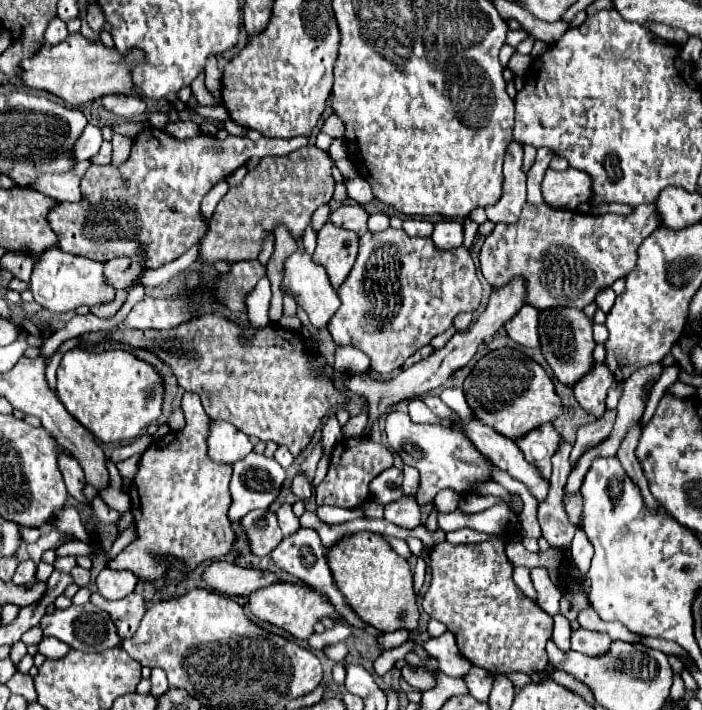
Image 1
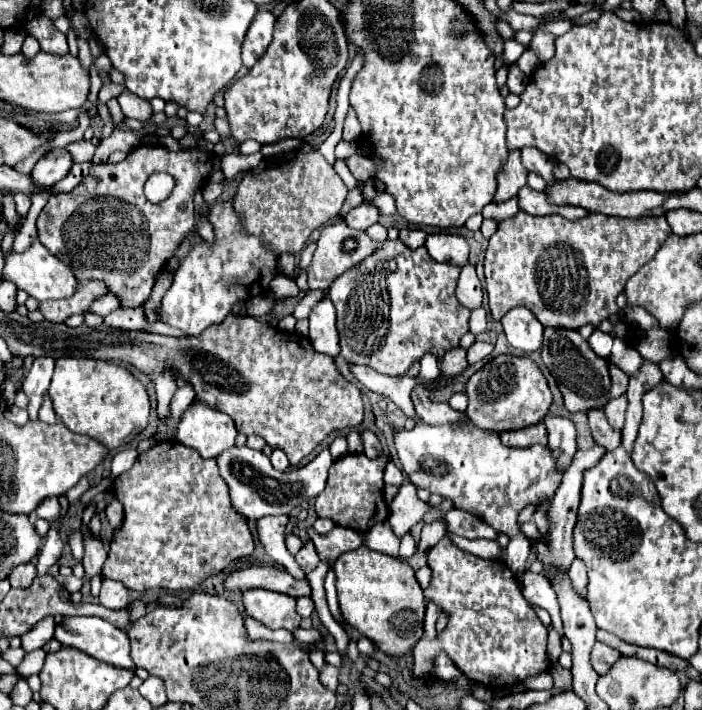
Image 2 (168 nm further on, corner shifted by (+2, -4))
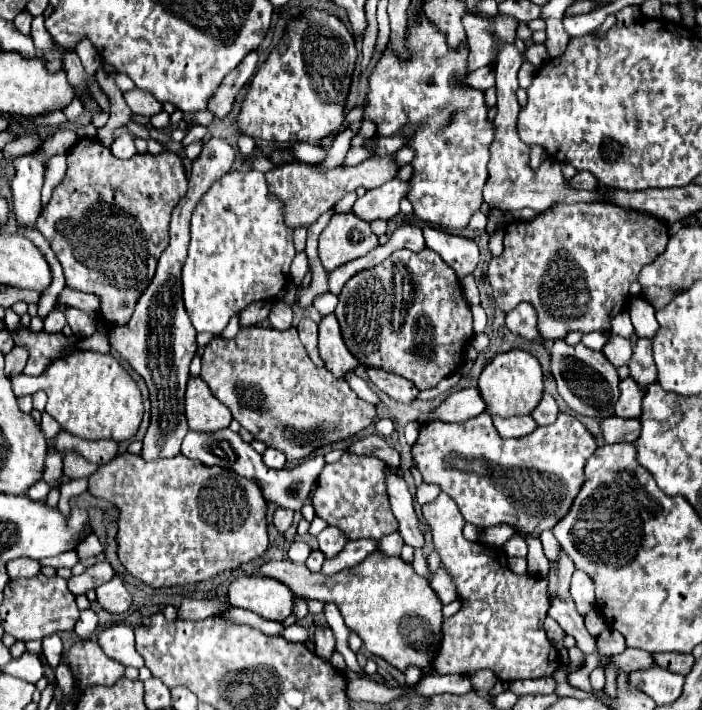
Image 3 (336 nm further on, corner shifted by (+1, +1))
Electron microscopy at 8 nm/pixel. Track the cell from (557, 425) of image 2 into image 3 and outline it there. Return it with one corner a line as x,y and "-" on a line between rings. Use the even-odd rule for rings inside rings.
544,392
544,398
540,400
540,404
534,408
532,412
532,418
536,420
536,424
554,424
556,418
558,418
560,410
558,410
558,404
554,402
554,398
550,394

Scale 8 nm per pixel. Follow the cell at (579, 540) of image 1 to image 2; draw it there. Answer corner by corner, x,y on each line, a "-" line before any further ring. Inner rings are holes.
579,559
573,561
573,567
569,569
569,579
571,579
573,589
575,589
581,597
585,597
585,589
587,589
587,571
585,571
585,565
583,565

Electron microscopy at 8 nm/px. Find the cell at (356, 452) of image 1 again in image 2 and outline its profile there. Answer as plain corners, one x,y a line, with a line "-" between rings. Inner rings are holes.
347,453
345,457
335,459
329,469
327,485
315,499
317,517
331,519
335,525
361,533
367,533
375,523
383,523
389,517
389,507
383,499
383,469
385,461
371,461
365,455

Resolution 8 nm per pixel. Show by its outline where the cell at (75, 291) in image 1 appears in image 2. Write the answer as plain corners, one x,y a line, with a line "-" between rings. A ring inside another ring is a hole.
39,239
31,243
29,249
23,253
7,253
5,255
5,267
3,267
3,279
15,283
19,289
35,297
37,301
47,301
47,299
67,299
75,293
77,279
73,277
73,271
69,265
59,261
55,255
51,255

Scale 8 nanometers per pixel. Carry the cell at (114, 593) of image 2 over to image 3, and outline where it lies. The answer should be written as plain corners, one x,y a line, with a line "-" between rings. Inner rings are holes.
114,576
110,582
98,586
96,594
98,594
100,606
106,612
112,612
112,614
126,612
130,608
130,604
132,604
132,596
128,594
126,586
122,584
122,580
118,576

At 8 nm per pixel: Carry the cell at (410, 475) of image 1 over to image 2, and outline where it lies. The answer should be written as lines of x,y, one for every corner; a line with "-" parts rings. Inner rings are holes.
405,481
399,489
399,495
391,501
389,505
391,513
389,513
389,525
393,527
395,535
401,539
405,533
409,533
409,529
413,525
417,525
423,517
423,513
429,509
427,503
417,499
417,489

